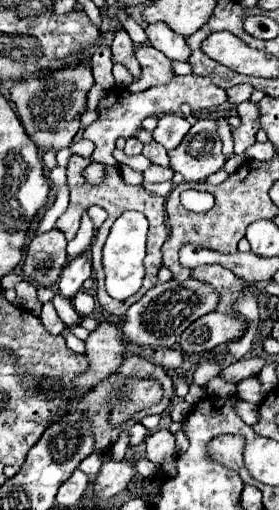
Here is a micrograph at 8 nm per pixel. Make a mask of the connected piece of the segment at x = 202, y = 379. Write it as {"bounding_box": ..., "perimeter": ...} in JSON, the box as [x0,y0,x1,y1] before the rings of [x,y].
{"bounding_box":[192,360,222,388],"perimeter":[[[206,360],[206,362],[200,362],[198,364],[198,368],[196,368],[196,372],[194,372],[194,378],[192,378],[192,382],[194,384],[198,384],[198,386],[202,386],[202,388],[206,388],[208,386],[208,382],[220,372],[222,368],[220,368],[220,364],[216,362],[216,360]]]}

